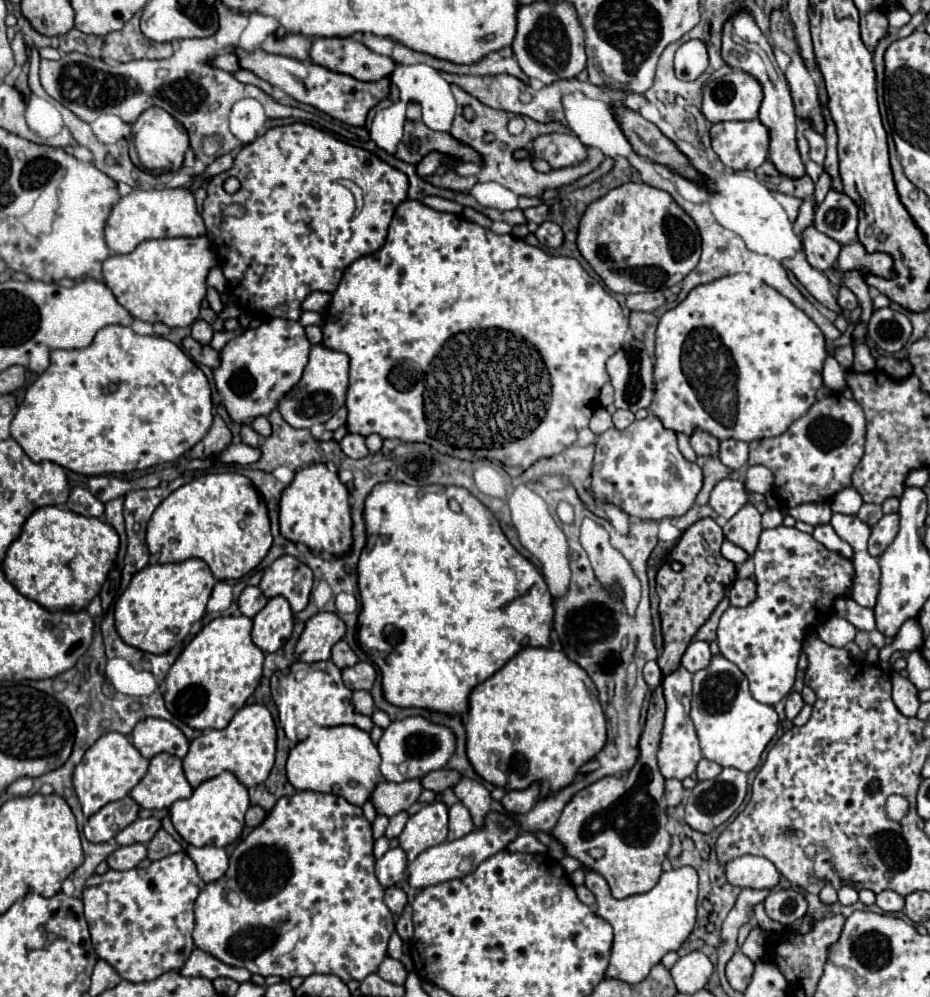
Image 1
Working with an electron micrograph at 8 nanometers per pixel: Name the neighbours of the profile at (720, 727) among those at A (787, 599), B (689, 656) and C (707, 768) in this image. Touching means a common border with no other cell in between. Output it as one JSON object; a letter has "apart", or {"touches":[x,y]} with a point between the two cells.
{"A":{"touches":[747,681]},"B":{"touches":[706,667]},"C":{"touches":[713,761]}}

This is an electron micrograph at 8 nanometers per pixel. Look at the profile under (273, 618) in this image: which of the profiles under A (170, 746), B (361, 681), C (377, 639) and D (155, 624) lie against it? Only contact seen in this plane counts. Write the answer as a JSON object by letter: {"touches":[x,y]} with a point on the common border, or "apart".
{"A":"apart","B":"apart","C":"apart","D":"apart"}

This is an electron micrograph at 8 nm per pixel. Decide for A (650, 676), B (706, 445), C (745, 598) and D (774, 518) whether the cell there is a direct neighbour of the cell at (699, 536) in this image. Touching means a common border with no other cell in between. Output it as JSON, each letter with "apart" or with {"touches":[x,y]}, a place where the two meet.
{"A":{"touches":[659,667]},"B":"apart","C":{"touches":[730,586]},"D":"apart"}

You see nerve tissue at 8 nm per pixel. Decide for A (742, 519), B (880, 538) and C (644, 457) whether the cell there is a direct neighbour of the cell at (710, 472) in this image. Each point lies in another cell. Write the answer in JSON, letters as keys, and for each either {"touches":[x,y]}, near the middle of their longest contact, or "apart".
{"A":"apart","B":"apart","C":{"touches":[701,486]}}

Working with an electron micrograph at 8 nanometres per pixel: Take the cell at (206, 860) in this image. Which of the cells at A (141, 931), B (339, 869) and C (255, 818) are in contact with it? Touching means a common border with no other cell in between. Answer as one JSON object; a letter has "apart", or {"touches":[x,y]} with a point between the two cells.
{"A":{"touches":[195,866]},"B":{"touches":[225,870]},"C":"apart"}

